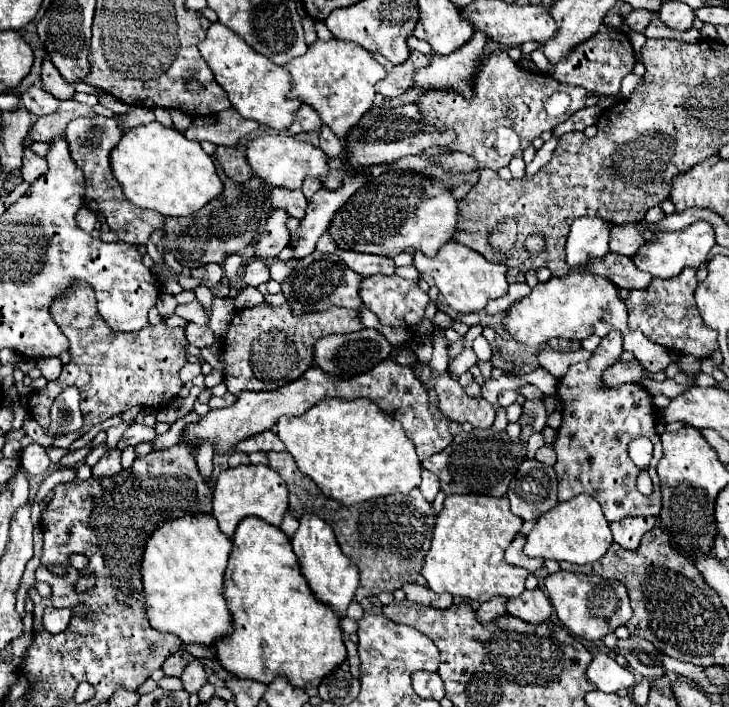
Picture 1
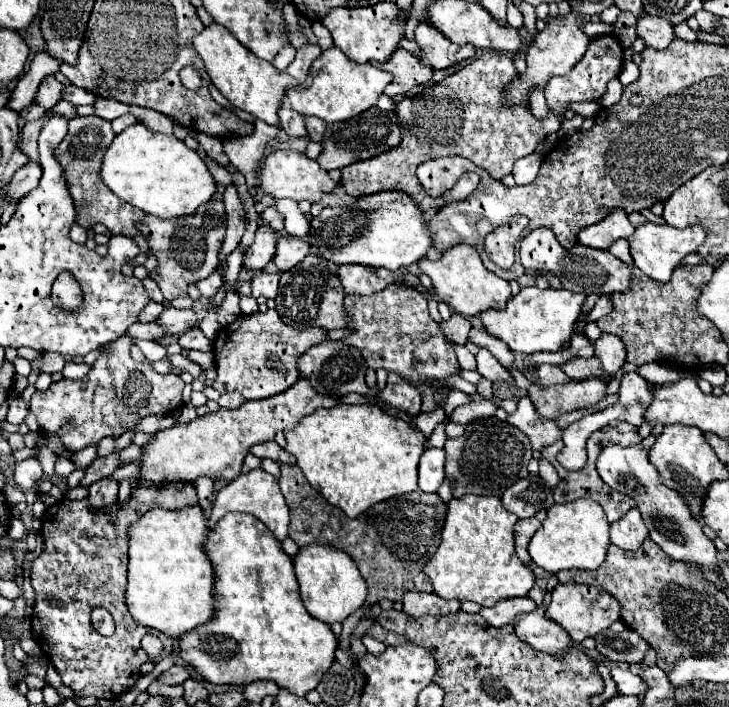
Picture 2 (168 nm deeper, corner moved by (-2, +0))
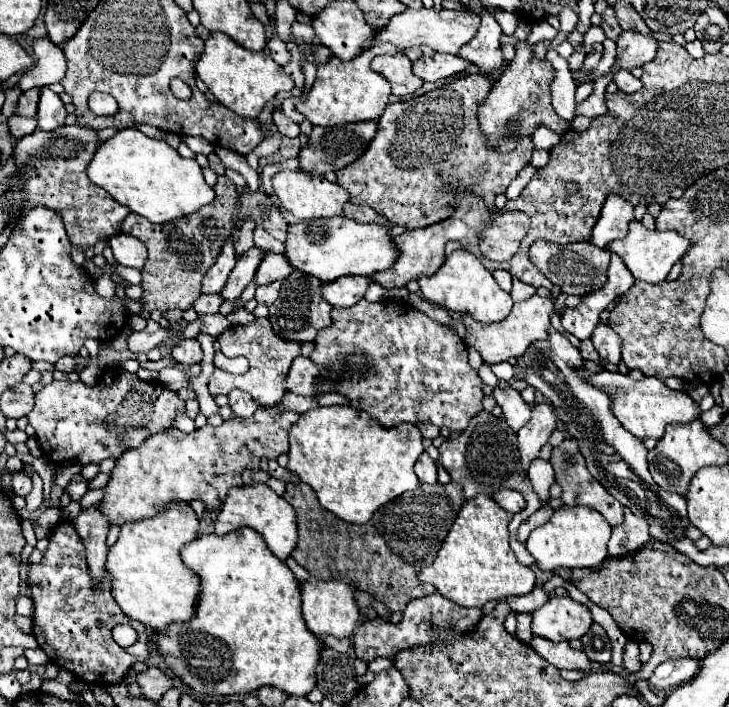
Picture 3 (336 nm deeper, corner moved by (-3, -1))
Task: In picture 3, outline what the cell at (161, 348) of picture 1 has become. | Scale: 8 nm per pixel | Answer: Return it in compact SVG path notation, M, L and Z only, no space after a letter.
M108 370L100 378L98 384L88 386L84 382L58 382L52 380L36 394L34 410L28 414L28 424L36 430L36 440L48 458L54 464L62 464L68 460L78 460L82 464L102 462L106 458L120 458L122 452L140 446L150 434L162 432L164 428L174 426L174 416L184 410L184 402L178 392L168 390L162 384L148 384L126 370Z

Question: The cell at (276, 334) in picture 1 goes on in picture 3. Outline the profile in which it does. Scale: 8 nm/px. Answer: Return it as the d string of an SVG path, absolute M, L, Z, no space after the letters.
M256 318L252 324L246 326L230 326L226 332L222 332L218 338L220 352L226 354L226 358L236 358L236 356L246 356L250 362L250 368L246 374L230 374L226 370L216 368L208 382L208 390L212 396L216 394L228 394L230 390L238 388L248 392L258 406L276 406L282 396L286 394L286 374L290 370L292 360L300 354L300 342L290 342L280 338L274 328L270 318Z

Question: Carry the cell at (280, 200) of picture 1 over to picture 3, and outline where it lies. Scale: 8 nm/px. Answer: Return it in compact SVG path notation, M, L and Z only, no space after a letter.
M256 226L254 230L254 246L262 248L264 252L282 252L284 250L284 242L278 242L268 230L264 230L262 226Z

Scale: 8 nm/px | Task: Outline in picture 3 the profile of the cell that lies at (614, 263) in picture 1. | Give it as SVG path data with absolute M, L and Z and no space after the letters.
M536 240L530 246L530 262L564 294L576 294L586 296L596 292L606 284L608 278L608 264L610 264L610 252L602 250L590 242L576 242L576 244L552 244L546 240Z

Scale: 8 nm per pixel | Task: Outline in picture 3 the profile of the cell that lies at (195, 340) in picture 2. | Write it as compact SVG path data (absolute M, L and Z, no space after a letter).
M184 338L178 346L172 348L172 356L182 364L196 364L202 360L202 348L196 338Z

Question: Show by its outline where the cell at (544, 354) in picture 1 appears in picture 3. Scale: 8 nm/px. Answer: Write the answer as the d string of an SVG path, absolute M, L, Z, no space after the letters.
M600 370L594 372L590 378L590 384L596 386L598 390L606 392L612 398L612 412L618 418L618 422L632 432L638 438L662 438L664 428L668 424L690 424L700 418L702 410L700 404L694 402L686 392L680 390L670 390L660 378L656 376L646 376L640 382L634 382L630 376L624 376L620 372L610 372L610 370Z

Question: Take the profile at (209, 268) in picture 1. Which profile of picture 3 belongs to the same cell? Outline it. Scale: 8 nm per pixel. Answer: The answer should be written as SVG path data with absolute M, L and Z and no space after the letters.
M214 292L214 294L202 294L192 306L196 308L198 314L216 314L222 302L224 302L222 296L218 292Z

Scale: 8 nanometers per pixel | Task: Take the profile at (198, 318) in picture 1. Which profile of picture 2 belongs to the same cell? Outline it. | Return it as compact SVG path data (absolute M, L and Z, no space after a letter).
M169 307L155 319L155 323L157 321L165 327L165 335L171 337L171 335L183 335L185 331L193 329L195 323L197 323L197 315L195 315L193 309L181 311L181 309Z

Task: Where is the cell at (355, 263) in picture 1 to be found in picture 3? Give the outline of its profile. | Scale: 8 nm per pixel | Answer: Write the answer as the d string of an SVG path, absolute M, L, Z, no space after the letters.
M342 276L334 282L324 284L322 296L334 308L348 308L364 298L370 284L372 284L370 276Z

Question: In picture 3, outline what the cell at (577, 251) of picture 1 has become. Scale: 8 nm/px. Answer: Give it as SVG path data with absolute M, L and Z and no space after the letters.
M610 194L600 212L600 220L592 230L590 242L598 248L606 248L612 240L620 240L628 234L628 224L634 220L634 206L616 194Z

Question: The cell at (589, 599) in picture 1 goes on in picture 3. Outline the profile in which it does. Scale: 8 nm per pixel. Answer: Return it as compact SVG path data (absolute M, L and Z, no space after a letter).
M552 596L542 608L538 608L538 612L532 614L532 632L554 642L580 638L592 624L590 608L570 596Z

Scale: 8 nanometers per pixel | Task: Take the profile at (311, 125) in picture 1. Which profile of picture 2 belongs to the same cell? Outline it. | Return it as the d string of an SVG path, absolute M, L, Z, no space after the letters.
M287 105L281 107L279 121L281 121L281 127L283 127L283 131L287 135L291 135L291 137L307 137L303 115L297 113L297 111L293 111L291 107L287 107Z

